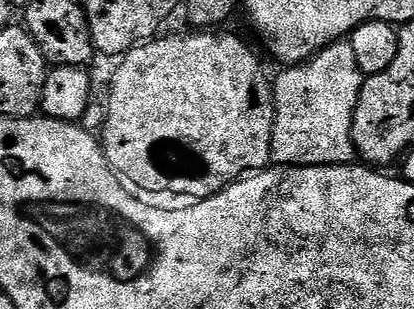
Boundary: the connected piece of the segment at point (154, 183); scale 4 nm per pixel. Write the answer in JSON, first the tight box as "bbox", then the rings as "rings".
{"bbox":[101,30,275,198],"rings":[[[190,30],[184,36],[160,35],[158,38],[138,44],[118,61],[111,76],[111,86],[106,93],[105,119],[101,129],[103,154],[120,177],[128,178],[143,188],[152,188],[155,192],[172,192],[175,196],[190,198],[210,198],[224,191],[228,185],[243,179],[244,176],[258,172],[272,163],[271,147],[275,129],[275,89],[272,77],[267,77],[259,56],[239,36],[227,30]]]}

